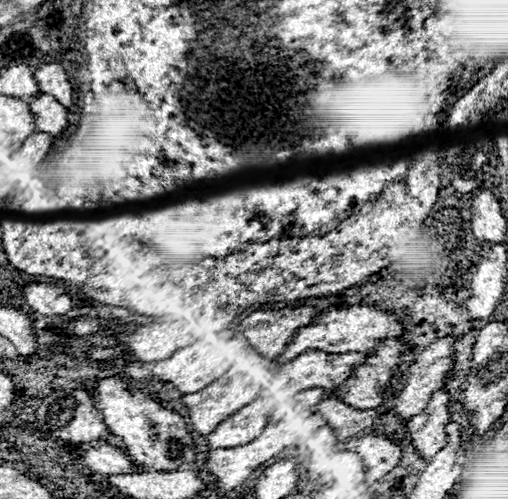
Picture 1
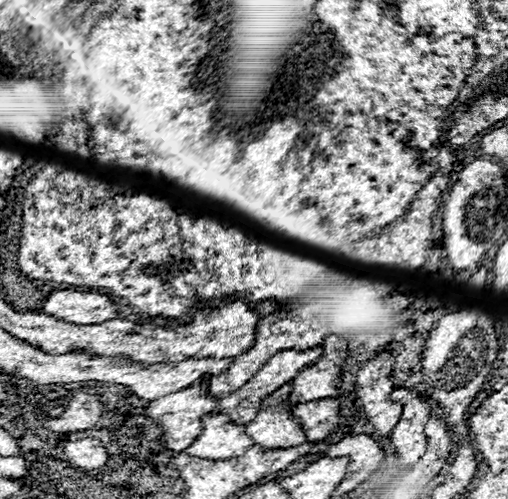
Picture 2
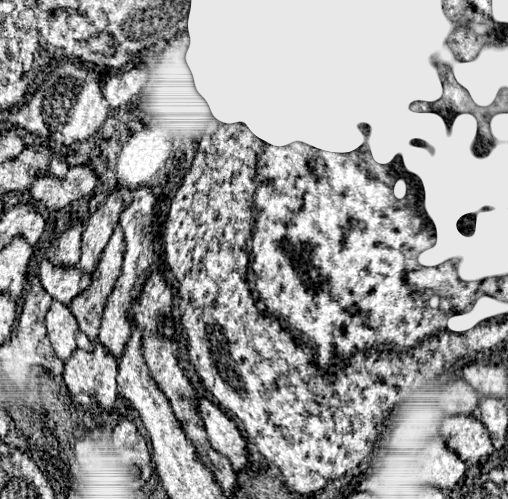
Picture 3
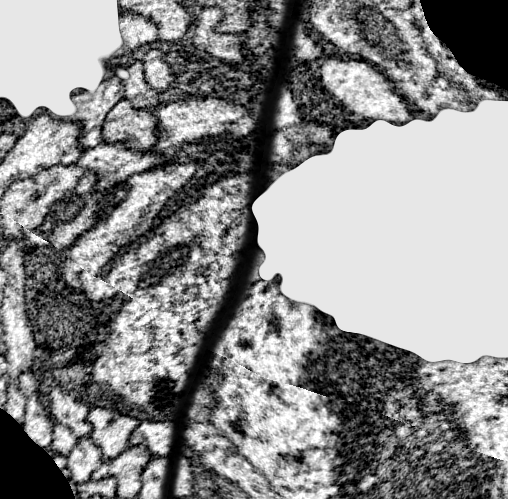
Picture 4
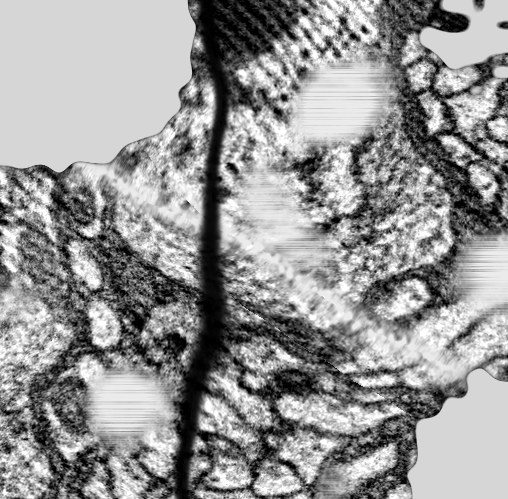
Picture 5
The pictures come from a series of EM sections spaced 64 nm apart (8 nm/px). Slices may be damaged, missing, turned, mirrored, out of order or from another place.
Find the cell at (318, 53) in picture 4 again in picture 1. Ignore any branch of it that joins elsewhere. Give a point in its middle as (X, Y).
(489, 281)

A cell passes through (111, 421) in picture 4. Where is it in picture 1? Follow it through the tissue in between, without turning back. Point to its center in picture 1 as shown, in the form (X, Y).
(3, 180)

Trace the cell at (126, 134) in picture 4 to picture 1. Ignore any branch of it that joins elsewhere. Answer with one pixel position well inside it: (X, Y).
(314, 369)

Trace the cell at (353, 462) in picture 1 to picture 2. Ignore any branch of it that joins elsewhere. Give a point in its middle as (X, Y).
(311, 489)

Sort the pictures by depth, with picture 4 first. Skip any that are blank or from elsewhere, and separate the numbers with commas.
4, 3, 2, 5, 1

